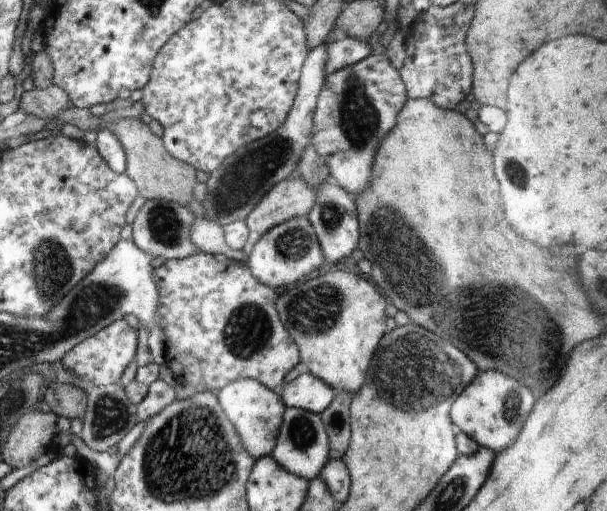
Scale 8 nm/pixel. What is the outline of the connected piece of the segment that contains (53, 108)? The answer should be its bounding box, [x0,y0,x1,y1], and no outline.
[19,83,72,119]

